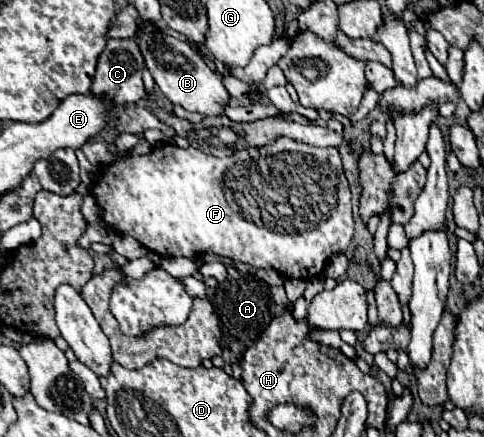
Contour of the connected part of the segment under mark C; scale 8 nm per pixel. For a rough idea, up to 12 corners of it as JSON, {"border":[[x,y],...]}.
{"border":[[109,38],[91,92],[115,104],[145,96],[135,38]]}

